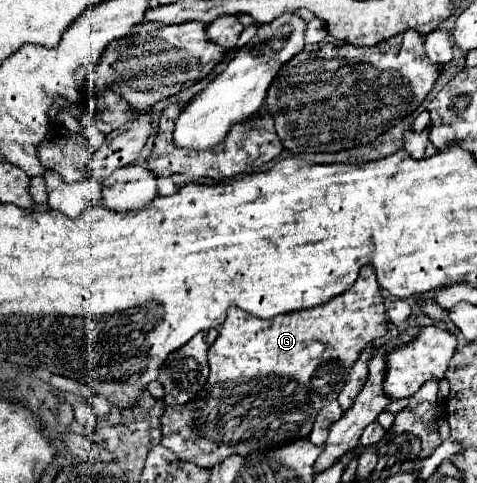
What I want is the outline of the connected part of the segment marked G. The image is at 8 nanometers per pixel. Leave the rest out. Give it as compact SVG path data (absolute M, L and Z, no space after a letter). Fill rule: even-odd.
M371 265L361 269L359 279L349 291L317 309L287 313L273 319L259 319L241 309L229 309L215 343L207 351L209 377L195 399L175 407L175 425L163 425L163 445L173 445L181 461L191 461L197 467L213 467L233 453L245 457L253 451L277 449L309 437L319 409L337 397L345 371L357 359L357 353L361 353L369 341L385 333L387 317L383 297ZM181 415L189 415L189 433L181 423Z

